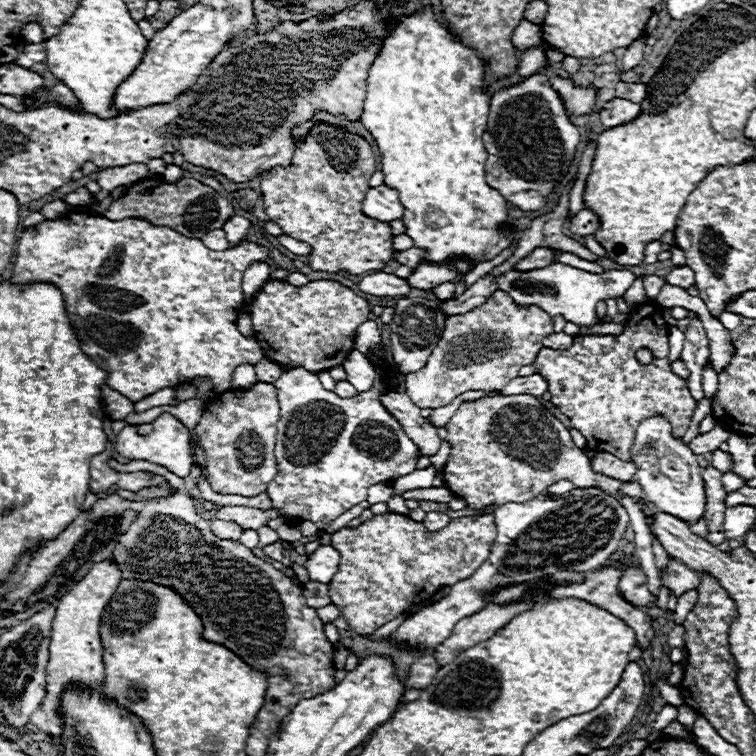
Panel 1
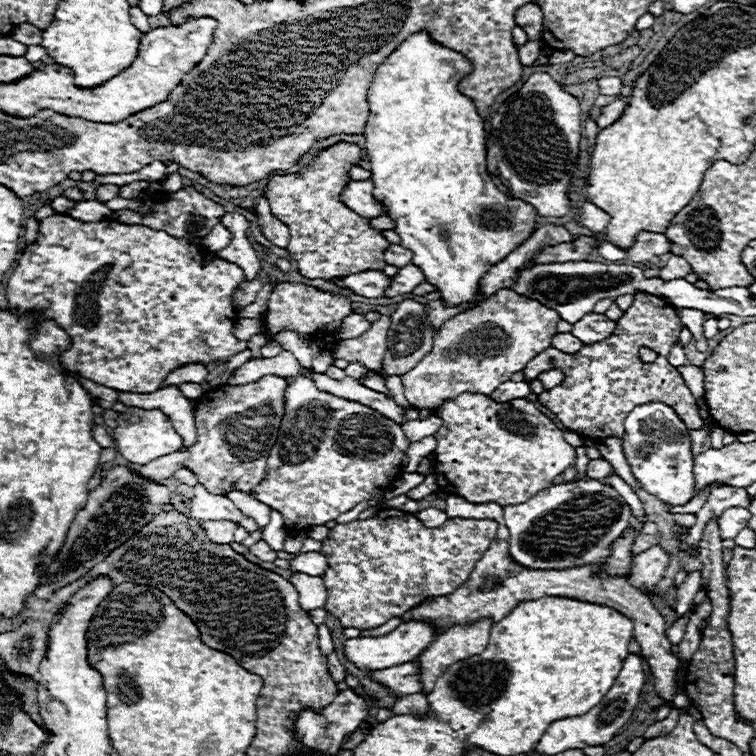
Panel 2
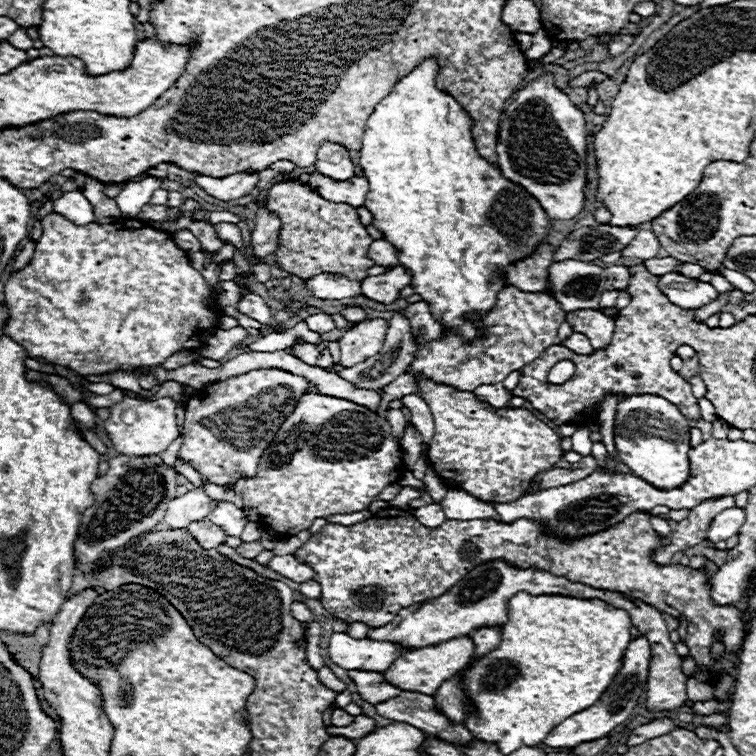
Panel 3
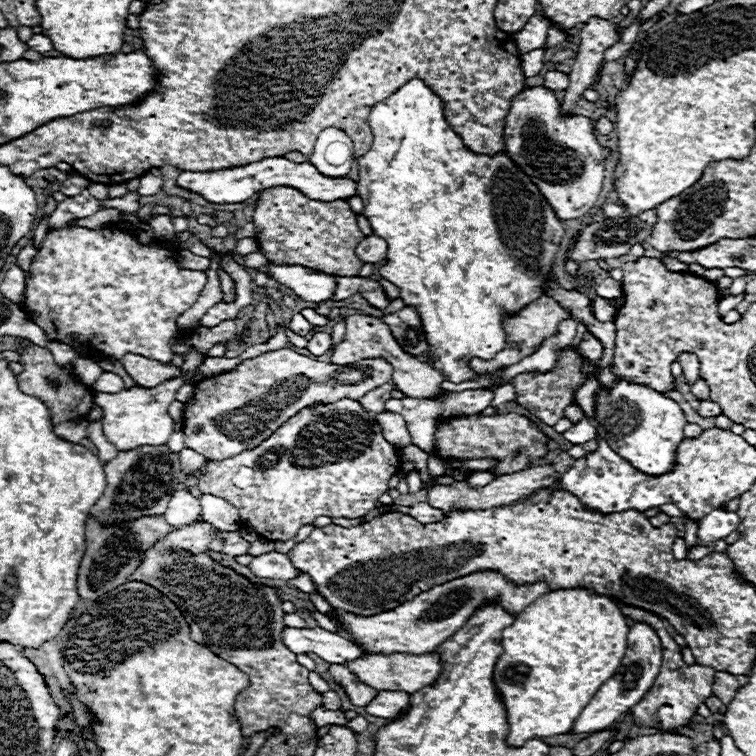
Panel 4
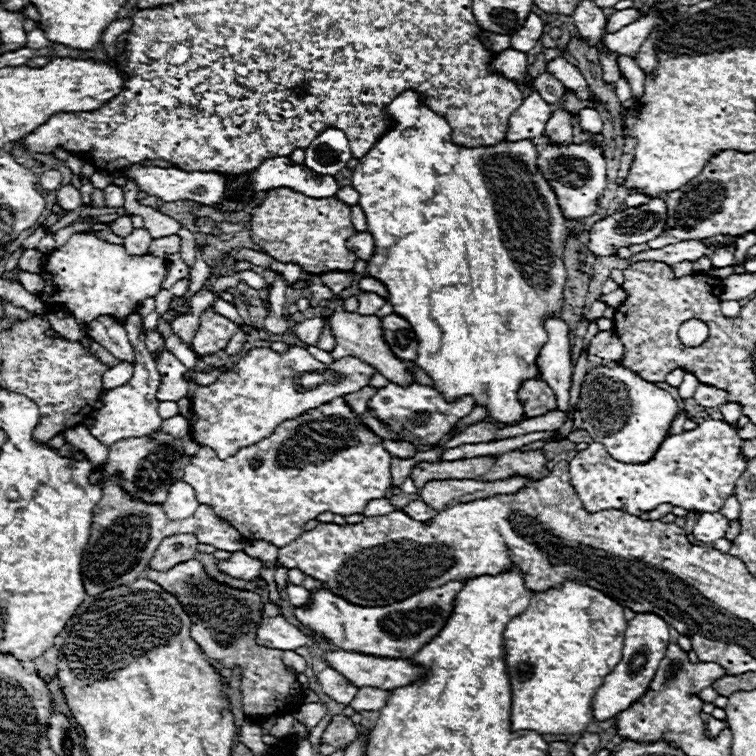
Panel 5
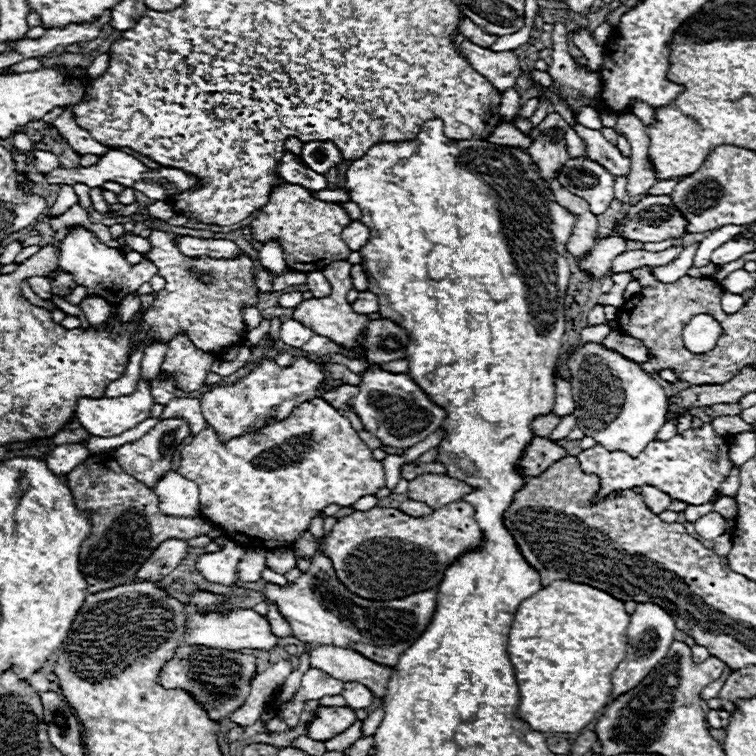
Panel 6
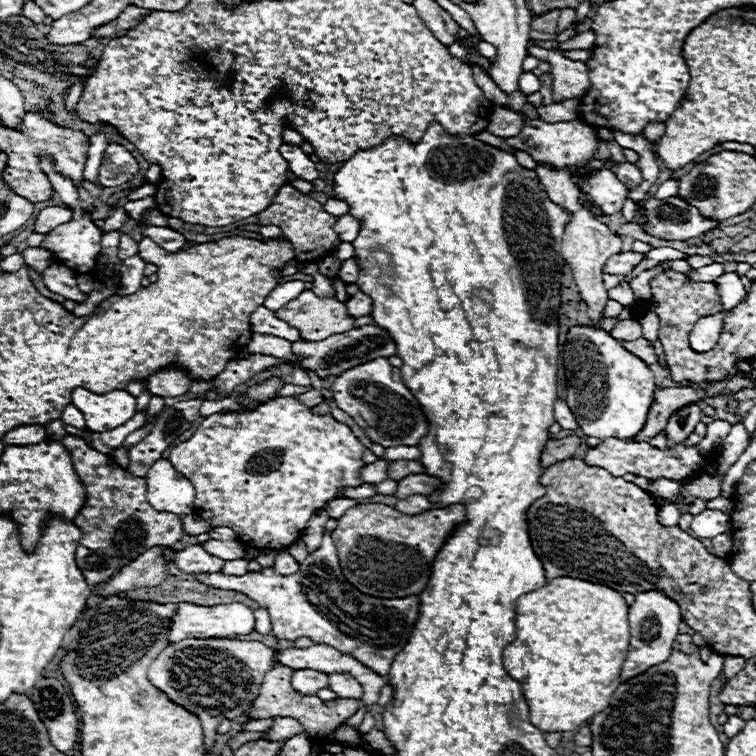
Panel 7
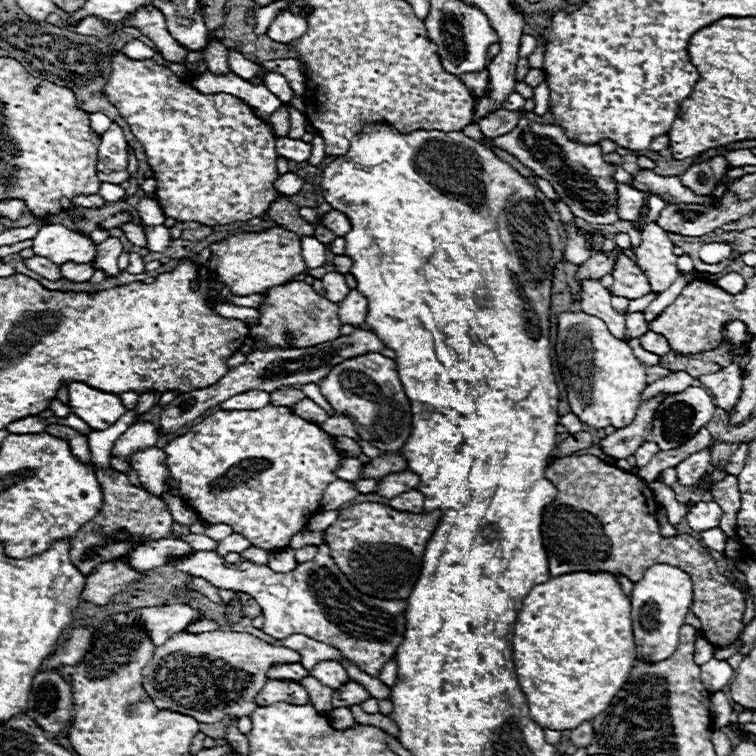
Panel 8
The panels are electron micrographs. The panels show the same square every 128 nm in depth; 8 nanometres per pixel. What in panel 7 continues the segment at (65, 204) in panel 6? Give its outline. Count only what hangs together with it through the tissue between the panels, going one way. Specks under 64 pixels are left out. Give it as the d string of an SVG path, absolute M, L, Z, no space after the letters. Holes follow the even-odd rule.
M48 206L42 212L38 212L34 232L50 232L58 224L64 224L64 220L70 220L70 216L72 212L64 206Z

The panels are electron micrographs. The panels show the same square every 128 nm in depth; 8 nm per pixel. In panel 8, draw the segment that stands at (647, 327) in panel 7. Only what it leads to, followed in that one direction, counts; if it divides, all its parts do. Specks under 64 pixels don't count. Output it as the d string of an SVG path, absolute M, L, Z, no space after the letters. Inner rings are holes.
M694 270L690 276L684 276L684 274L680 274L678 276L678 280L668 288L668 290L664 290L664 292L660 292L652 302L650 302L650 306L646 306L644 308L644 318L646 318L646 322L648 324L652 324L660 314L662 314L662 310L668 306L668 304L672 304L674 302L674 298L692 282L692 280L696 280L696 278L702 278L702 274L698 272L698 270Z

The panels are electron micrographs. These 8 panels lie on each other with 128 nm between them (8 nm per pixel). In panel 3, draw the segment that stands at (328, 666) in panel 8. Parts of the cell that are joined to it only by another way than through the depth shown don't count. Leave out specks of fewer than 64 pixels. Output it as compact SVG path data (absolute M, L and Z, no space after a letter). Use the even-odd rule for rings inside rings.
M402 692L400 696L376 704L378 714L390 718L394 722L408 722L426 734L434 734L436 738L454 744L454 746L470 746L474 742L472 734L462 726L450 722L434 702L434 696L418 694L418 692Z

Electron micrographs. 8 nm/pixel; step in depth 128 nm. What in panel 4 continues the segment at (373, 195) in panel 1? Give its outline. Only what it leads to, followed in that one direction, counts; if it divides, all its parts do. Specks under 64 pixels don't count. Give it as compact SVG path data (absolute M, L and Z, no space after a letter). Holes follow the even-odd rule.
M266 158L266 160L254 162L254 164L246 164L246 166L230 168L230 170L218 170L218 172L182 172L176 182L178 182L178 186L198 192L208 202L214 202L214 204L238 204L238 202L248 200L254 192L268 190L274 186L290 186L290 188L304 192L308 198L322 200L322 202L348 200L348 198L356 196L356 188L358 188L358 184L350 178L330 180L328 176L320 174L310 162L294 164L286 158Z

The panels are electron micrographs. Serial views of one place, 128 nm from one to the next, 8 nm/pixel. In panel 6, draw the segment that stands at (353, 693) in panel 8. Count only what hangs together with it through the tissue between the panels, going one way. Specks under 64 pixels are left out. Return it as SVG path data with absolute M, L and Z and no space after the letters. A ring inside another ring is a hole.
M320 708L316 720L308 728L308 736L318 742L326 742L336 734L342 734L356 722L356 714L352 708Z

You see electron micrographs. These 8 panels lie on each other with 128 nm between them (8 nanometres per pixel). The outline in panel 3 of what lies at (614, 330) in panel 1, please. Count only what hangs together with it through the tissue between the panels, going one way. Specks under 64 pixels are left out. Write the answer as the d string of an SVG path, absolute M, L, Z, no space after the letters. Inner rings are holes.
M580 310L566 314L566 322L572 326L574 332L584 334L594 350L608 346L614 334L614 318L598 310Z

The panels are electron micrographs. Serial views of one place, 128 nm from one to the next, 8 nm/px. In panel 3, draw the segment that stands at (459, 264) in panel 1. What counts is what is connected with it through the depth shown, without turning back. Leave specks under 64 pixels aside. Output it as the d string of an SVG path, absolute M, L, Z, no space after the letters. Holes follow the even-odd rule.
M396 266L396 268L388 270L386 274L364 278L362 292L370 300L376 300L382 304L392 304L394 300L398 300L400 290L406 288L410 282L412 282L412 274L406 268Z

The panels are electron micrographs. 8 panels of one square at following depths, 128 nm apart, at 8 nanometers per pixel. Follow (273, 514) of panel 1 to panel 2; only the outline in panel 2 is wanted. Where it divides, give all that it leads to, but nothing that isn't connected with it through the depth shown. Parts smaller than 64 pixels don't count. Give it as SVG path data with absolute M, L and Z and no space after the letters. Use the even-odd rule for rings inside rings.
M202 484L194 486L194 498L190 504L190 516L202 522L208 520L232 520L238 526L246 528L248 532L258 530L256 522L248 516L244 516L228 498L218 496L218 494L210 494Z

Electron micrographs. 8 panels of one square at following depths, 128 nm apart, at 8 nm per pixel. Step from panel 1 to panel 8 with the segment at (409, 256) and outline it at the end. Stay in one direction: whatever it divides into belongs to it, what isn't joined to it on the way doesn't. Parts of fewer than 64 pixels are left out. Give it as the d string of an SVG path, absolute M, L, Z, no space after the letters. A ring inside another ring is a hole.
M336 210L324 214L324 226L328 230L332 230L336 236L342 236L342 238L352 230L348 216L344 216L344 212L336 212Z

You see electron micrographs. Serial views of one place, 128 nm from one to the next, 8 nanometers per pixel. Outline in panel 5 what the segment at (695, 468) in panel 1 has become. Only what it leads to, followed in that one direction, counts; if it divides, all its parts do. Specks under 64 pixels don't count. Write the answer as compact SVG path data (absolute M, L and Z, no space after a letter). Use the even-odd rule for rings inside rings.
M622 366L590 368L582 382L578 406L584 418L584 430L592 440L604 444L612 458L628 464L650 462L680 412L678 402L666 390L660 390L656 384L642 380L636 372Z

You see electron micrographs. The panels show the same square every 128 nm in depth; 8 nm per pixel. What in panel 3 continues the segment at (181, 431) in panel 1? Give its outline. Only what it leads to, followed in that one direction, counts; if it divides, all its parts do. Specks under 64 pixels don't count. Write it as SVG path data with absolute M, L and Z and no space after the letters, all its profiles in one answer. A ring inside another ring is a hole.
M124 398L120 404L110 408L110 418L104 422L104 430L106 430L114 450L120 452L120 454L126 454L126 456L156 456L156 454L162 454L180 434L178 424L176 424L176 402L172 398L160 398L160 400L154 400L154 402ZM128 408L132 408L136 412L134 424L122 422L122 414Z

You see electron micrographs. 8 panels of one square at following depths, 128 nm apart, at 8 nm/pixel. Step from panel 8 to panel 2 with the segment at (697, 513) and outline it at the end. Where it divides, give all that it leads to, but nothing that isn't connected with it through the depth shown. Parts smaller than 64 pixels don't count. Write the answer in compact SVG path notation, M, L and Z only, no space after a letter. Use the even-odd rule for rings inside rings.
M728 508L720 516L720 536L722 540L736 538L738 532L748 524L750 510L748 508Z

